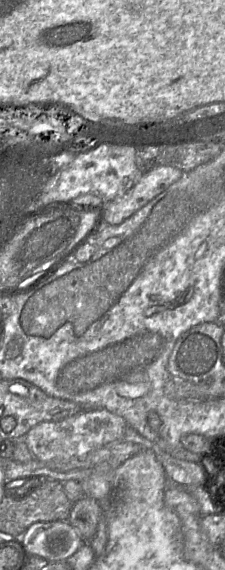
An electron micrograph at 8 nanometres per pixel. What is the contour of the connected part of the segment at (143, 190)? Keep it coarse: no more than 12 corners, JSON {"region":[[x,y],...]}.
{"region":[[174,166],[143,174],[104,204],[104,222],[121,224],[178,181]]}

